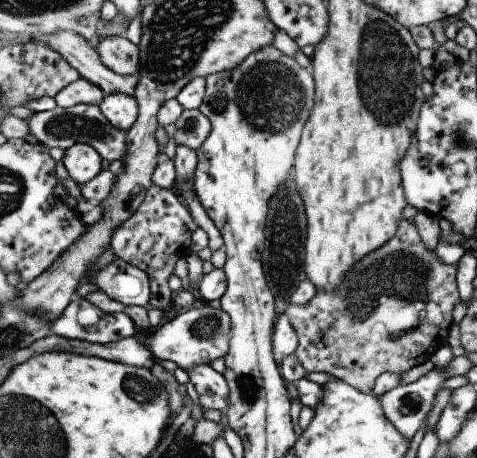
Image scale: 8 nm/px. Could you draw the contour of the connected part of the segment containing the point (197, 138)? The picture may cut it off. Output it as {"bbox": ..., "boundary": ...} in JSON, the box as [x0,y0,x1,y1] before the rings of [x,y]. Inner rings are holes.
{"bbox":[174,108,211,151],"boundary":[[[199,108],[183,110],[179,119],[175,121],[176,133],[174,140],[176,145],[187,145],[189,149],[197,151],[211,133],[211,121],[205,117]]]}

